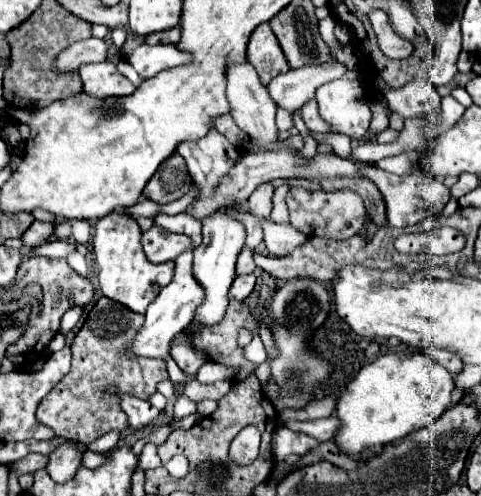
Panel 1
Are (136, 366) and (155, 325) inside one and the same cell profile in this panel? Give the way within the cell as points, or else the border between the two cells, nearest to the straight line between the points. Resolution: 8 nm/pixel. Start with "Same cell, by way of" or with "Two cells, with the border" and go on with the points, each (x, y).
Two cells, with the border (145, 315), (144, 325), (140, 328), (134, 340), (132, 340), (129, 353), (140, 355), (144, 358), (163, 358), (168, 367), (168, 378)

